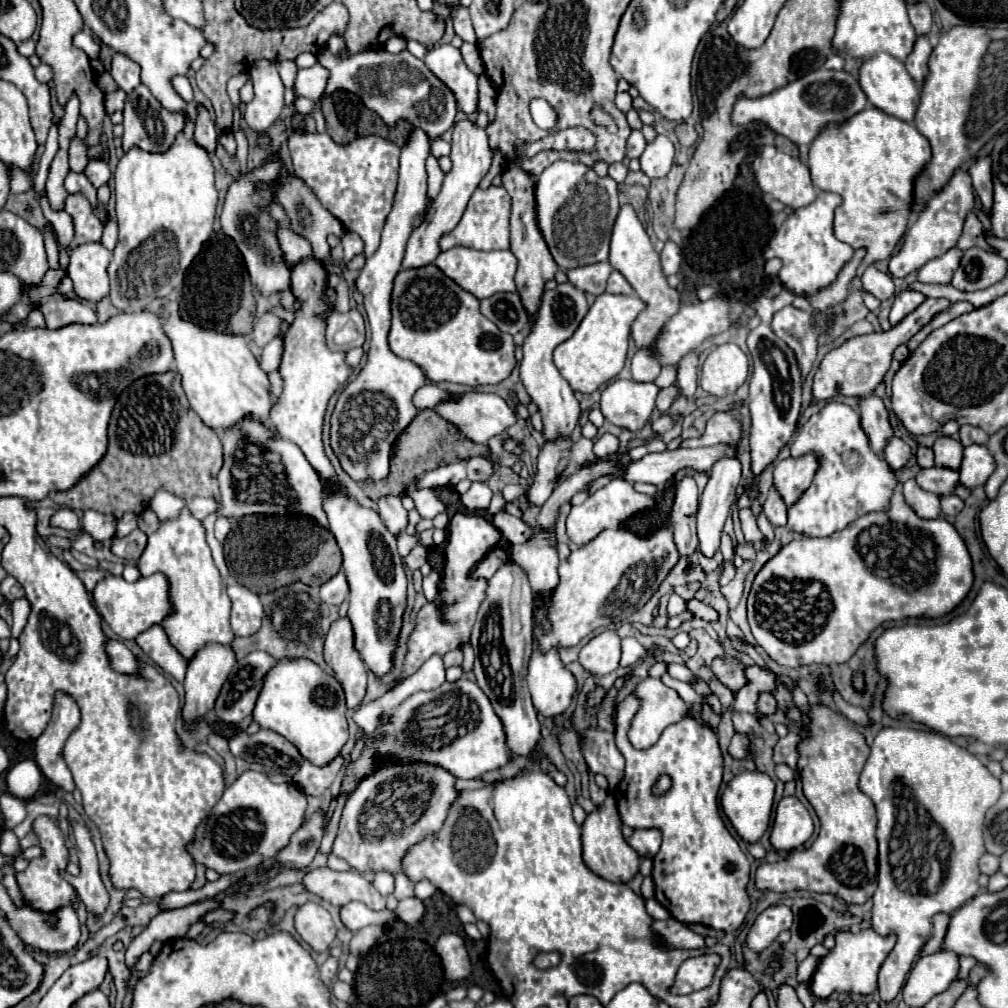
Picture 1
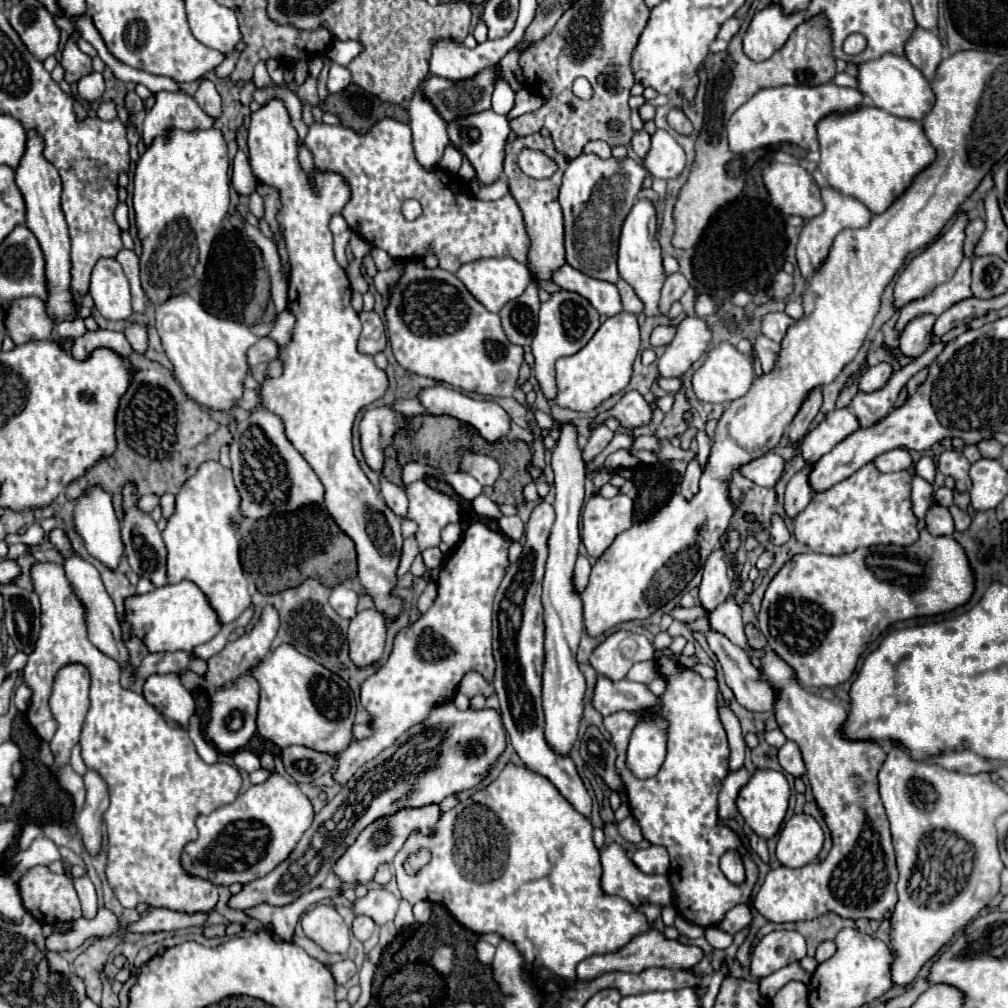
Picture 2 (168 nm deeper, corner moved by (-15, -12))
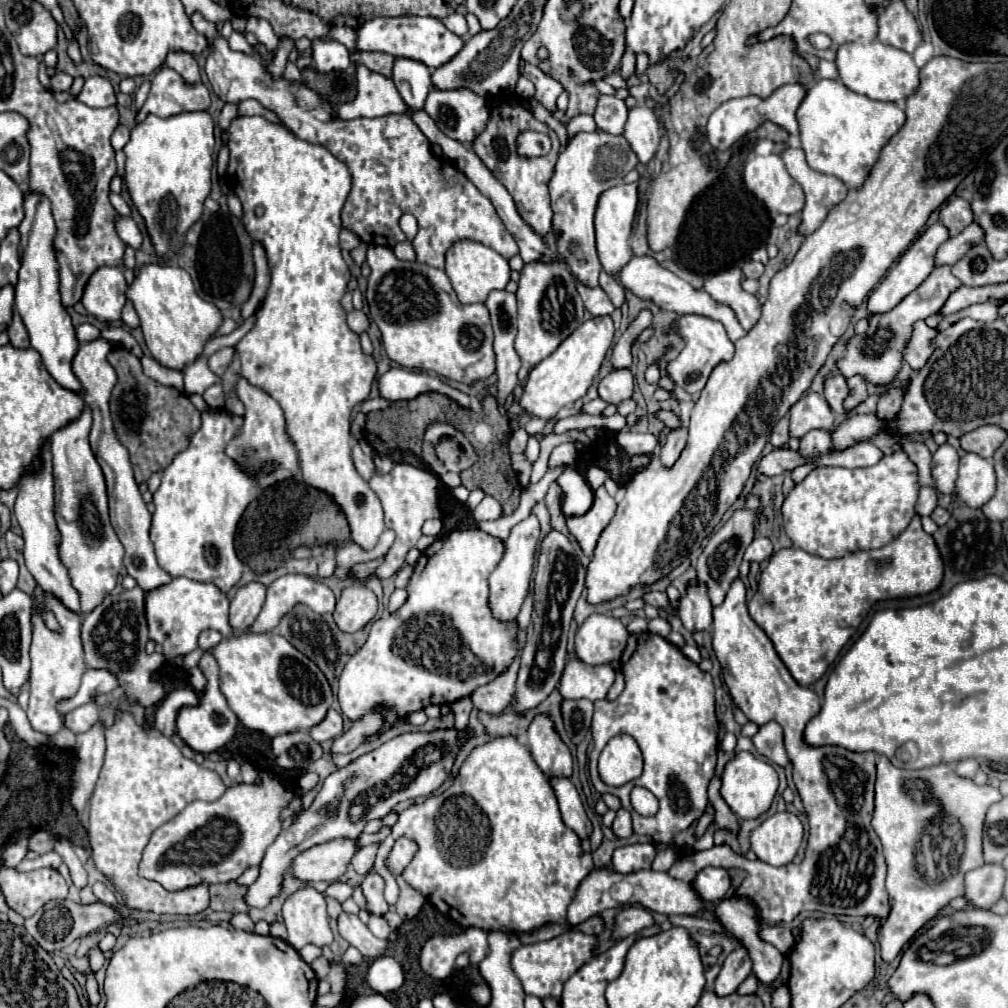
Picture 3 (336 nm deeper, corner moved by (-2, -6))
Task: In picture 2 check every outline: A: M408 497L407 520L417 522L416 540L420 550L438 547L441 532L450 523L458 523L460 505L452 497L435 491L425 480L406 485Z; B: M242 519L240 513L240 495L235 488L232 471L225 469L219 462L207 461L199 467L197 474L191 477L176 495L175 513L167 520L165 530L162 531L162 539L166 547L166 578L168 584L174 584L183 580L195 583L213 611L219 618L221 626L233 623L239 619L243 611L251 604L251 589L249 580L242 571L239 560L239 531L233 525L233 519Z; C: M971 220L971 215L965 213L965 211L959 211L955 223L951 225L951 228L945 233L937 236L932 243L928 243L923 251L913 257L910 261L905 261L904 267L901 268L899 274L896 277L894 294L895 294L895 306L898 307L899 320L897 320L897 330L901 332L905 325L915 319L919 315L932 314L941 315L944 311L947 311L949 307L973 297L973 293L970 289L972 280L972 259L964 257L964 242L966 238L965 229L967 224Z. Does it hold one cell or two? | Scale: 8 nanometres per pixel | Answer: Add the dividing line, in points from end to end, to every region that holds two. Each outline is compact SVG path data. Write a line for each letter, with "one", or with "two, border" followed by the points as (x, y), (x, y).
A: one
B: one
C: two, border (964, 257), (955, 272), (947, 280), (937, 284), (923, 296), (909, 300), (898, 308)

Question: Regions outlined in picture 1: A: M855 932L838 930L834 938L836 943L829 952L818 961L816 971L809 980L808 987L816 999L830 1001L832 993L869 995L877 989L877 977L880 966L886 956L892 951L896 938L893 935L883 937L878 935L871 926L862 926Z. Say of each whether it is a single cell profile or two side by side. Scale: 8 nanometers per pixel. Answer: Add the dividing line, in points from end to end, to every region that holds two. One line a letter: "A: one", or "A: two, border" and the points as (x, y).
A: one

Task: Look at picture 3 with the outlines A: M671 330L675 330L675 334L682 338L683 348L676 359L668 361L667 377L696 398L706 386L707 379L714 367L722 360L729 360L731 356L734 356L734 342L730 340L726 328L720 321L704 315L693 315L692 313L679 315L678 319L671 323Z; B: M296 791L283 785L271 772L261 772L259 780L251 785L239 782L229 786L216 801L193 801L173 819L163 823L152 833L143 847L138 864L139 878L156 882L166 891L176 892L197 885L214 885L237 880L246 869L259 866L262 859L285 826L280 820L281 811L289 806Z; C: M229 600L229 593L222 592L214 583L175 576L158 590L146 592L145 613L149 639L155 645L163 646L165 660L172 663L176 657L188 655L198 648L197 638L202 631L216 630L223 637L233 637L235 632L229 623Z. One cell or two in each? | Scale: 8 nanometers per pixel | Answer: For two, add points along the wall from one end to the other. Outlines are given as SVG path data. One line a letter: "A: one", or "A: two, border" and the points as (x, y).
A: one
B: one
C: one

